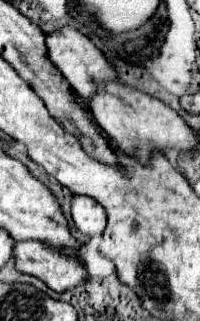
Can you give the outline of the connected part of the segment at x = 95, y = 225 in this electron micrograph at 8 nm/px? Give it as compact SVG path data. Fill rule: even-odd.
M75 197L71 205L71 215L75 221L75 227L89 237L101 237L107 225L105 209L99 209L101 205L89 197Z

